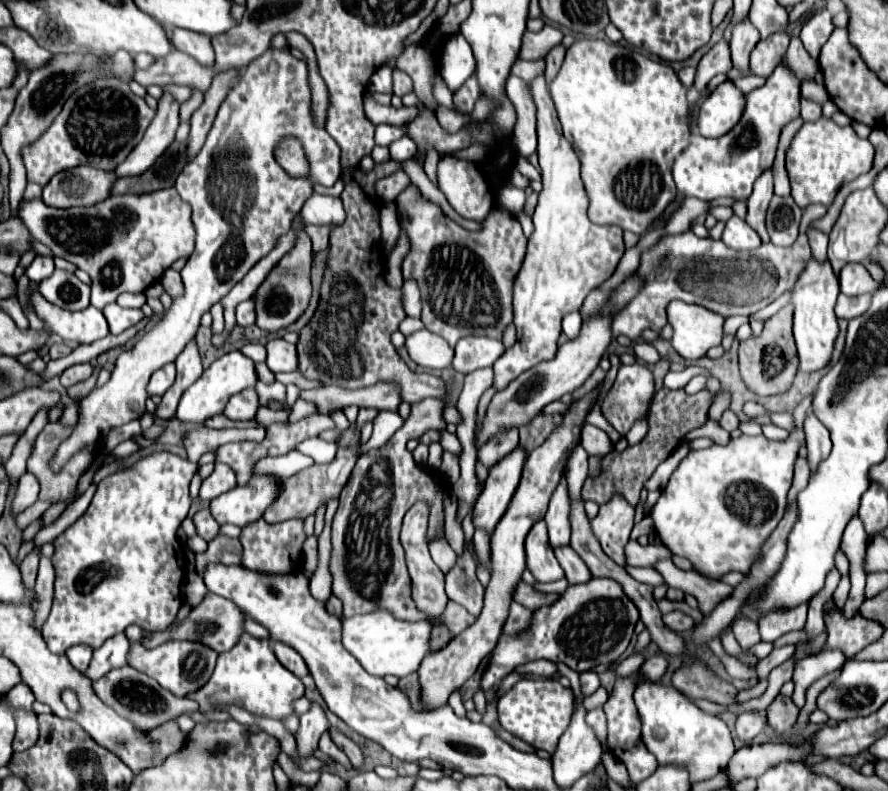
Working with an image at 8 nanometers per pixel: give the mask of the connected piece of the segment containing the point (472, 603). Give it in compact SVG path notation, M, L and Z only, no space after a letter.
M464 548L455 568L445 576L445 592L453 602L467 608L469 614L477 616L481 612L483 586L475 576L475 562L467 548Z

